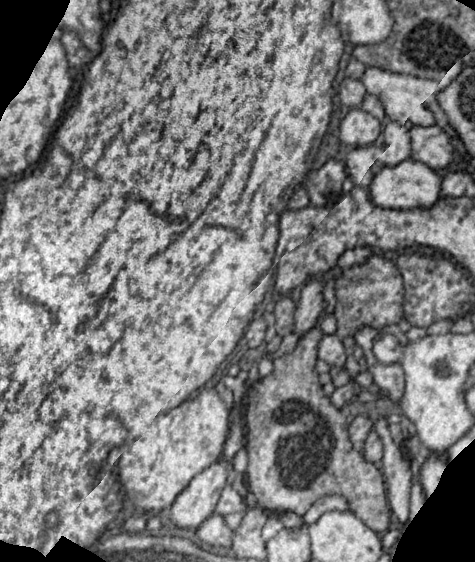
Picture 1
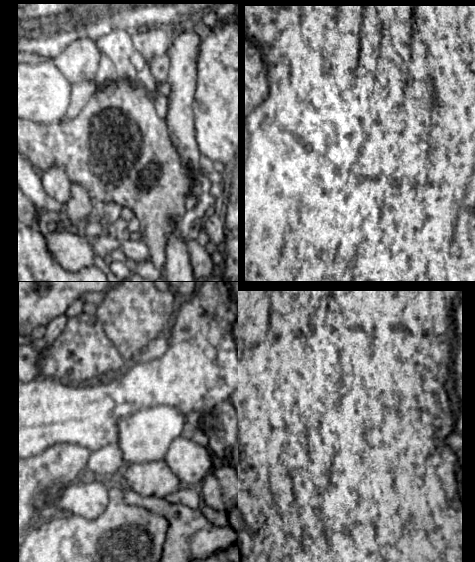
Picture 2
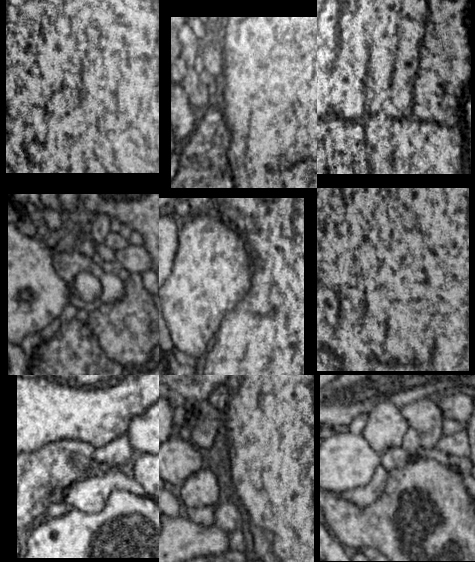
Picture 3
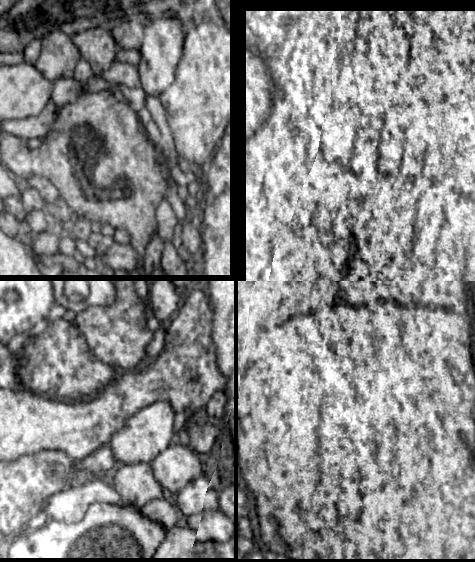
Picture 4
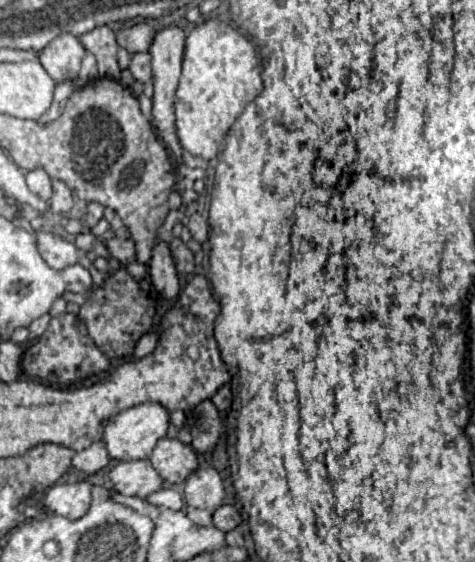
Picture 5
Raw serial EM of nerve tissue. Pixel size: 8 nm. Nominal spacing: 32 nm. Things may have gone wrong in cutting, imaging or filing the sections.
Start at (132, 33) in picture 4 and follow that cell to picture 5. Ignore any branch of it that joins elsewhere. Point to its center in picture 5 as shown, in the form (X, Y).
(136, 39)

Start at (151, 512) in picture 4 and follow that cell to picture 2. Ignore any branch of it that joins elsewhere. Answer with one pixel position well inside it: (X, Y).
(187, 497)

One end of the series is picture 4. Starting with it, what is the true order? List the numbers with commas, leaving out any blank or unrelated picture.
4, 3, 1, 5, 2

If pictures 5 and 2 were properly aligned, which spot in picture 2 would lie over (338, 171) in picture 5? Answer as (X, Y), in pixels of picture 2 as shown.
(345, 176)

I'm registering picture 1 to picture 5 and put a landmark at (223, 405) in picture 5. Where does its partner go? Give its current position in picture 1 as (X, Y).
(301, 193)

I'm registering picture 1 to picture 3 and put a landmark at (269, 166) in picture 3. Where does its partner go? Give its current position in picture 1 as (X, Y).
(238, 235)

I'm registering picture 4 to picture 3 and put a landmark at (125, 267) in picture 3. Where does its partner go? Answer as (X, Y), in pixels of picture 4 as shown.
(107, 264)

